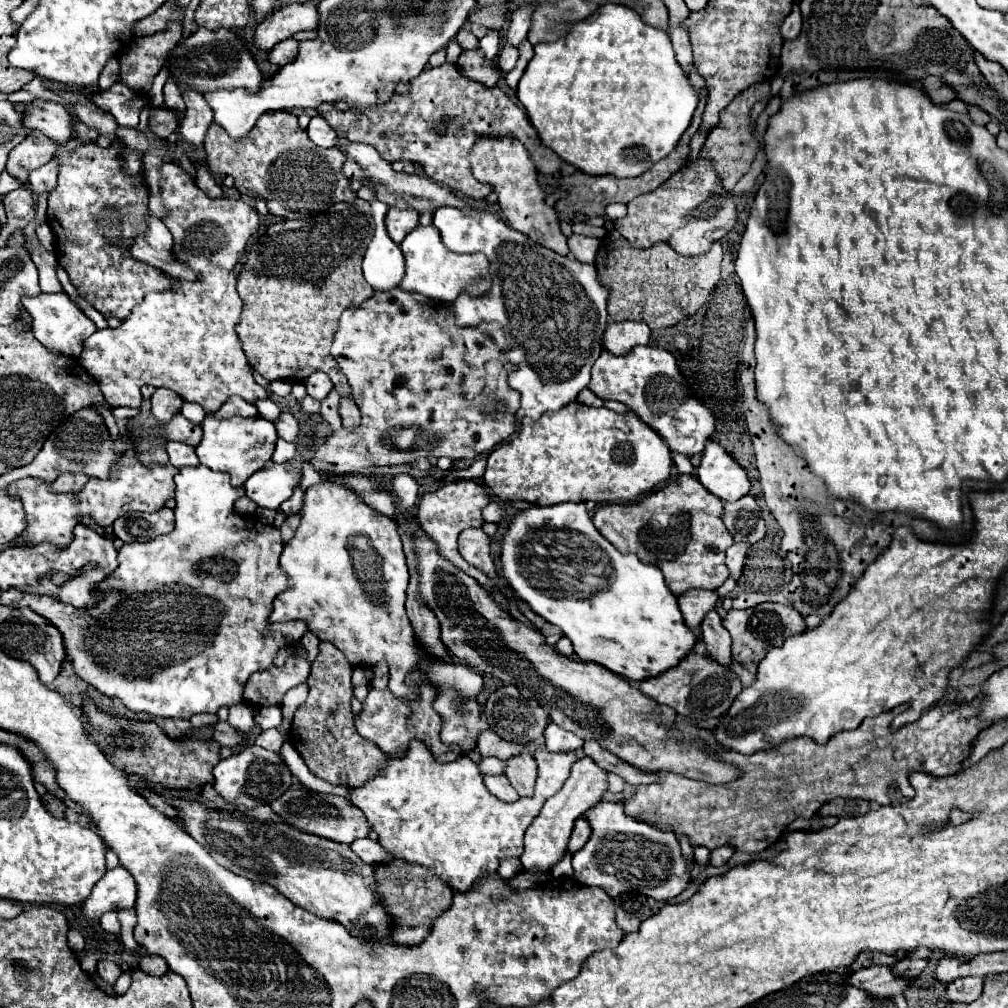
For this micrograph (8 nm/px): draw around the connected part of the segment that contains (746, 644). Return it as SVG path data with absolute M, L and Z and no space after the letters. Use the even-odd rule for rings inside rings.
M763 602L747 610L729 610L729 614L723 620L723 626L729 630L731 640L733 640L733 662L745 666L753 674L757 672L759 660L763 660L769 648L783 646L783 642L789 636L795 636L807 630L803 616L793 606L783 606L783 604L773 604L773 602Z

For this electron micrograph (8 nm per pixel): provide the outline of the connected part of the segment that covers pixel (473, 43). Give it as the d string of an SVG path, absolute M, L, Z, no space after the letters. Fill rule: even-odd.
M463 28L463 32L459 32L459 34L455 36L455 40L459 42L459 46L461 46L463 50L473 50L473 48L477 48L477 42L479 42L467 28Z

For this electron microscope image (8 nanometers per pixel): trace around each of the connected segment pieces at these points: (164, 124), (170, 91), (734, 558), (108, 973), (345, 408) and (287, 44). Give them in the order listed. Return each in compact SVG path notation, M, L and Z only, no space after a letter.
M155 108L155 110L151 110L148 125L152 134L159 138L167 138L179 126L179 118L175 112L171 112L167 108Z
M167 80L165 88L163 88L163 94L165 94L165 106L175 110L175 112L185 112L185 102L183 102L183 94L179 92L179 86L171 80Z
M747 542L733 544L733 546L727 550L727 568L729 568L729 572L731 572L733 578L739 578L739 576L741 576L747 550L749 550L749 544L747 544Z
M99 960L97 962L97 972L109 984L115 984L115 980L121 976L121 968L115 962L109 962L109 960Z
M341 398L339 416L341 416L341 422L343 422L345 428L357 428L359 426L361 414L359 414L359 408L353 402L353 398Z
M293 38L275 44L273 50L269 52L269 62L275 64L275 66L285 66L285 64L293 62L295 56L297 56L297 44L299 44L299 42L293 40Z

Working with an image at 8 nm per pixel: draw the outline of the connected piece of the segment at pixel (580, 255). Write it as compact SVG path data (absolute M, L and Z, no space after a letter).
M573 234L569 238L569 250L573 252L573 256L577 260L583 260L583 262L593 262L595 260L599 244L601 244L601 240L599 238L591 238L591 236Z

